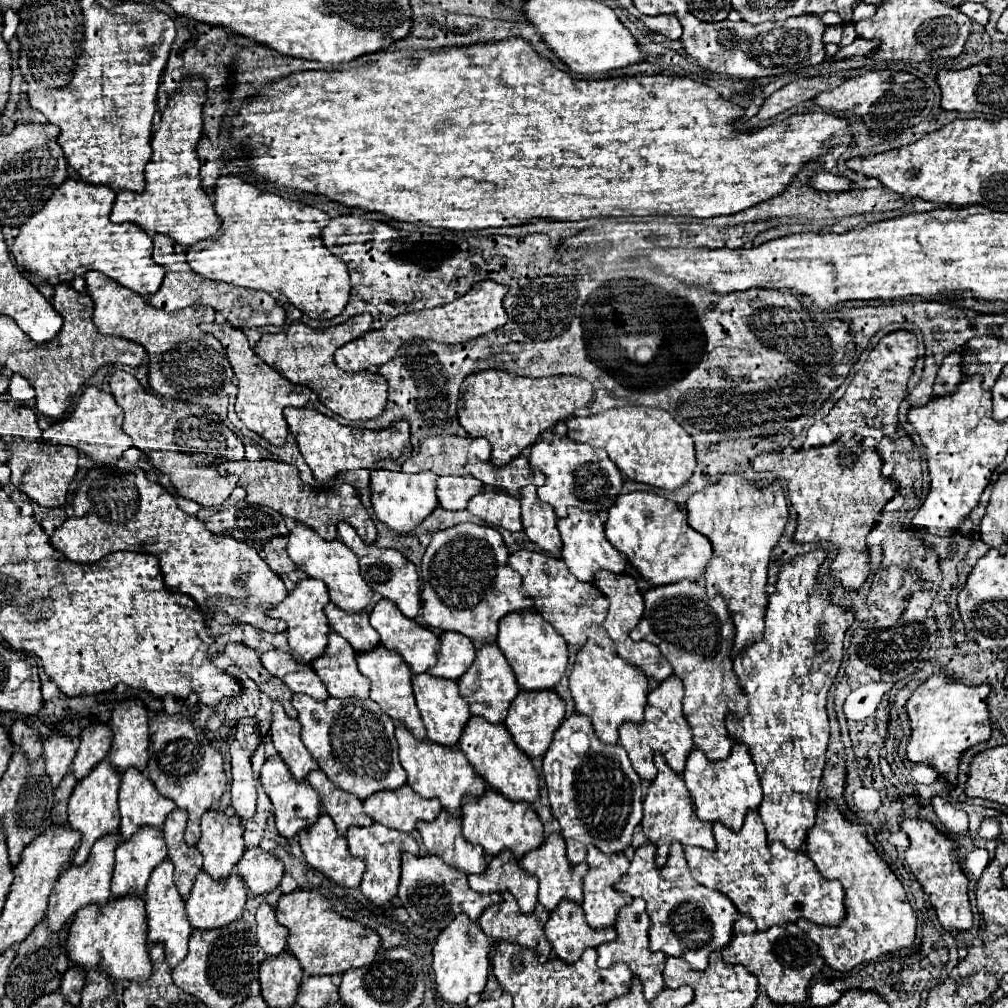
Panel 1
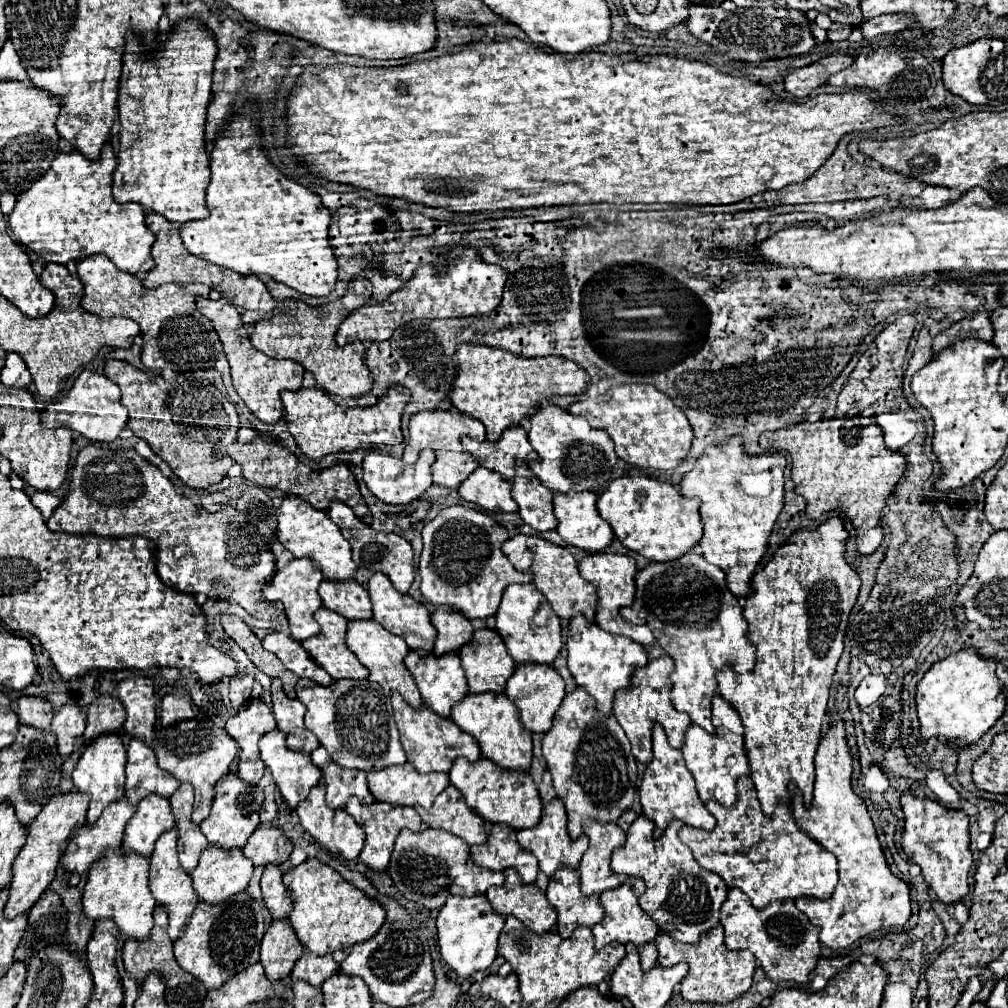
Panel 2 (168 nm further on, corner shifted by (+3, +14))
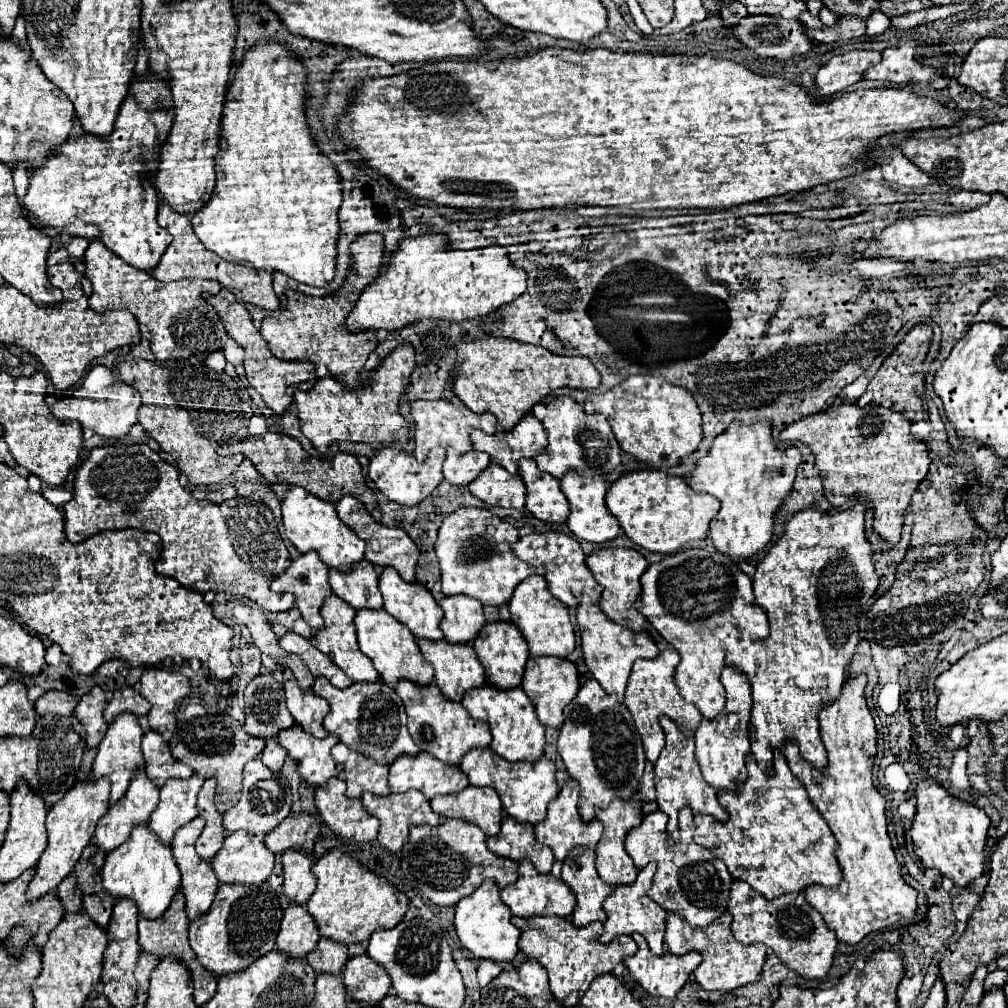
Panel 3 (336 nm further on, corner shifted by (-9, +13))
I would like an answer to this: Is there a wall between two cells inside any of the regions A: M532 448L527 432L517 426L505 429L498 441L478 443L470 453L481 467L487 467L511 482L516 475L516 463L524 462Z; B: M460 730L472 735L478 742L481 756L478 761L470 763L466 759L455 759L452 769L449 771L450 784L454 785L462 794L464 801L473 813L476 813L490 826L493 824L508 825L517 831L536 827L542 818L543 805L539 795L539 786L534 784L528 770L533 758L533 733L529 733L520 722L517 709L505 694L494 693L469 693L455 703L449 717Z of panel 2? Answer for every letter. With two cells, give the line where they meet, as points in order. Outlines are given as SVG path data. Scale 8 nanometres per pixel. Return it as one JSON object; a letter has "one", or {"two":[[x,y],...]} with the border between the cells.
{"A":"one","B":{"two":[[481,756],[507,770],[527,772]]}}

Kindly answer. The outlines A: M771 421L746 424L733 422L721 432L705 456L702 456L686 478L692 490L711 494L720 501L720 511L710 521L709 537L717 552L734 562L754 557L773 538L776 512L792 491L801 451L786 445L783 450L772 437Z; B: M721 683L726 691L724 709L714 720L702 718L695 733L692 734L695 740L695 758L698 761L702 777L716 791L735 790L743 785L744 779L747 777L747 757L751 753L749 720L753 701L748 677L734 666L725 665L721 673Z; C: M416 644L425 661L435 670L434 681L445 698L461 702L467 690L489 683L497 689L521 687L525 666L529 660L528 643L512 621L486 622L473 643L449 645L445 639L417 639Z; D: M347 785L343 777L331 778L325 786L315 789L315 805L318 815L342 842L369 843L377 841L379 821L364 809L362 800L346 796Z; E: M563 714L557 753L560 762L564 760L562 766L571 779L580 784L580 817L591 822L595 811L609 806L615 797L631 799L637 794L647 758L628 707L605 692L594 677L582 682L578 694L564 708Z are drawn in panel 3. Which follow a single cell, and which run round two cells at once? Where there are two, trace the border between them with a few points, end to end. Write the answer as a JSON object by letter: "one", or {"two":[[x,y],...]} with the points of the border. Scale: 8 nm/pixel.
{"A":"one","B":"one","C":{"two":[[473,643],[472,647],[484,670],[484,677],[487,682]]},"D":"one","E":"one"}

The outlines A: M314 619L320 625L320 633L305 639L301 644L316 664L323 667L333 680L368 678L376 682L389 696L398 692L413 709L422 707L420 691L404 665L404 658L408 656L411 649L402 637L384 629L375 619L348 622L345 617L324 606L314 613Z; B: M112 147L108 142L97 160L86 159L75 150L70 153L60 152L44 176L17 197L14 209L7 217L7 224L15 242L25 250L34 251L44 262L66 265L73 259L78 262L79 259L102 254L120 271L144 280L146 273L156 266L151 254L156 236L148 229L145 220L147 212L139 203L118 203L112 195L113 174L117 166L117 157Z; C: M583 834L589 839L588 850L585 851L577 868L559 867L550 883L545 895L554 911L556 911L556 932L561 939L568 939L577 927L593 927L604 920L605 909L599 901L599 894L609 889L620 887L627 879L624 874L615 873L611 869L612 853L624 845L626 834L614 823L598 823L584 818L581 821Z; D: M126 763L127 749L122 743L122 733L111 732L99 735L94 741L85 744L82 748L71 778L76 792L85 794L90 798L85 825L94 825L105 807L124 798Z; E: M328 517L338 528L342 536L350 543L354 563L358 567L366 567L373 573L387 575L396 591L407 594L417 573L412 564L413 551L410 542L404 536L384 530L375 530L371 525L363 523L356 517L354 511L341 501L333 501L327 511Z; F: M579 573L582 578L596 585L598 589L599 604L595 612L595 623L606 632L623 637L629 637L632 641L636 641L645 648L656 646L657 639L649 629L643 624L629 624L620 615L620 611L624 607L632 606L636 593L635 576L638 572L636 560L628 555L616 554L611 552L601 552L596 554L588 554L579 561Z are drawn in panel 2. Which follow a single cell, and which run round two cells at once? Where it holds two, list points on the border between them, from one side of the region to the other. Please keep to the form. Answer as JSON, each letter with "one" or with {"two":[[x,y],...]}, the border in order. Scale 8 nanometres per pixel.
{"A":{"two":[[348,622],[345,644],[367,668],[368,677]]},"B":"one","C":{"two":[[577,868],[580,891],[585,896],[598,894]]},"D":"one","E":"one","F":"one"}

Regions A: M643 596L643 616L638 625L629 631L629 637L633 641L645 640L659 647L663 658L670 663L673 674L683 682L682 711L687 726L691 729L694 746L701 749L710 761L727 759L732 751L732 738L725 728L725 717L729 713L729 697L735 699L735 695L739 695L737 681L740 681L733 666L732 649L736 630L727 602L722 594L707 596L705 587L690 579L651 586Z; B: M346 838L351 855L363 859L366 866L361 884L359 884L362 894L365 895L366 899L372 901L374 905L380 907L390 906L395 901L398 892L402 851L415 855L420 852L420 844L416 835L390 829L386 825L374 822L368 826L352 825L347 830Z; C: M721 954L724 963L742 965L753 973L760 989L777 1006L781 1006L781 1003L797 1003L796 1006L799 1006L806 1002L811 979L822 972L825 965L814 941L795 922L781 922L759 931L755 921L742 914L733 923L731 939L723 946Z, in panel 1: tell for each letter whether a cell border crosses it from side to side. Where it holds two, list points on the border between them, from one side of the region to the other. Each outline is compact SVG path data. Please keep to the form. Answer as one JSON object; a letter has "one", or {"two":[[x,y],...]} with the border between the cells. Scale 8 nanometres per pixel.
{"A":"one","B":"one","C":"one"}

